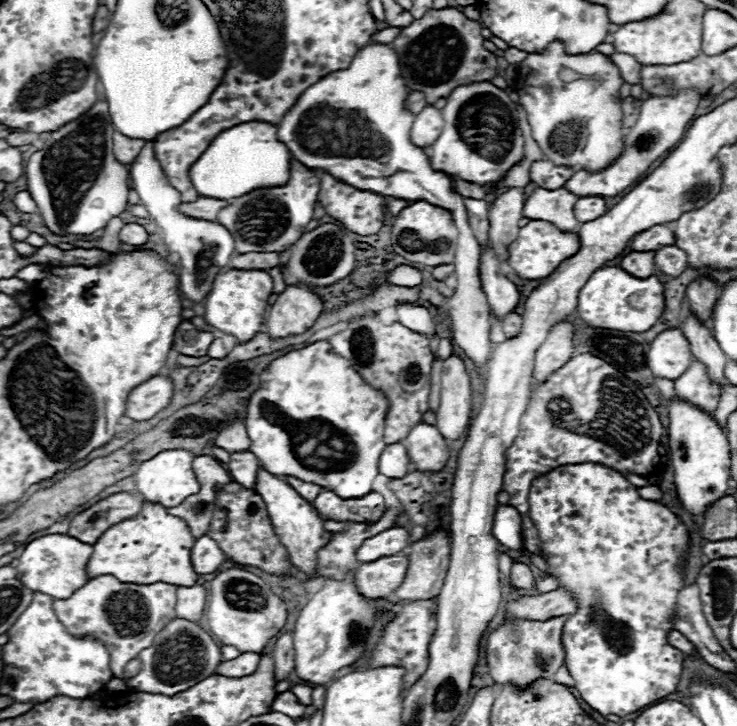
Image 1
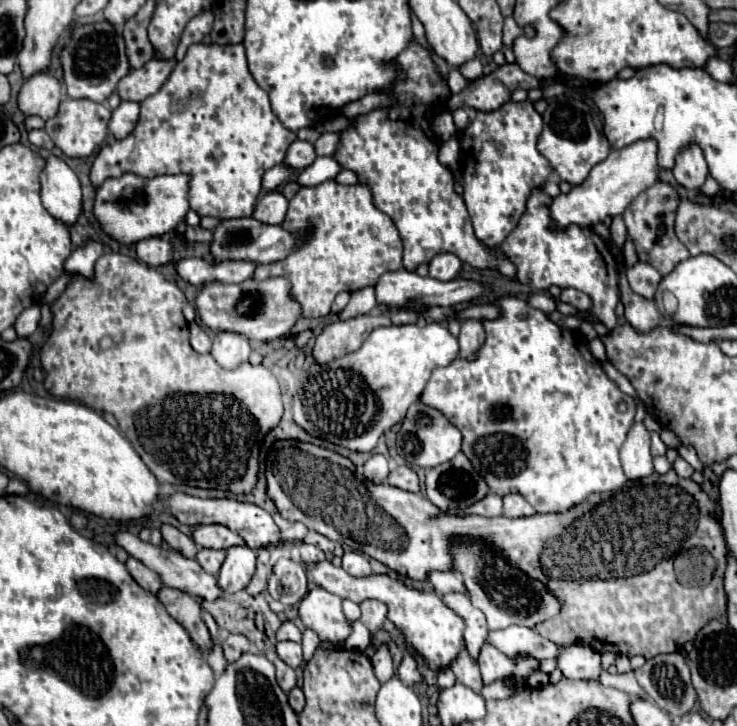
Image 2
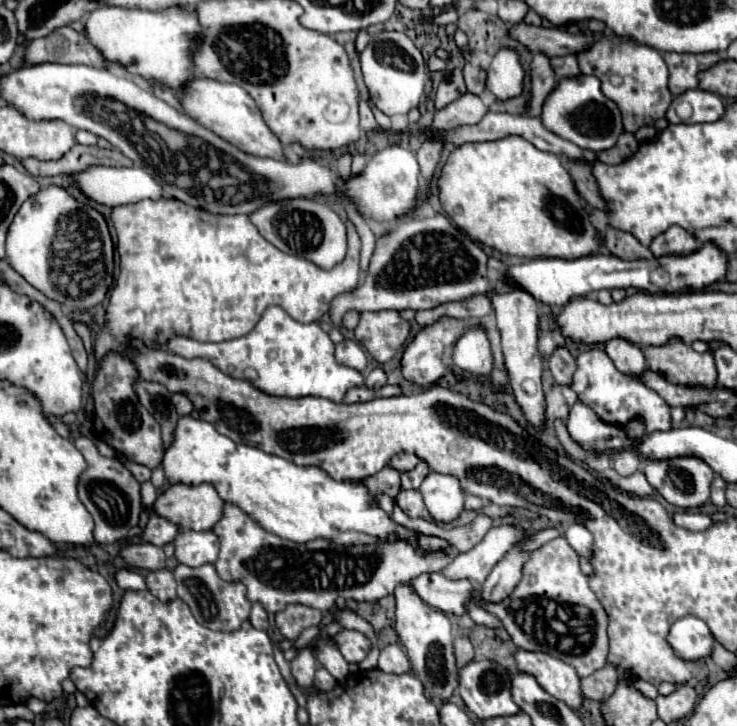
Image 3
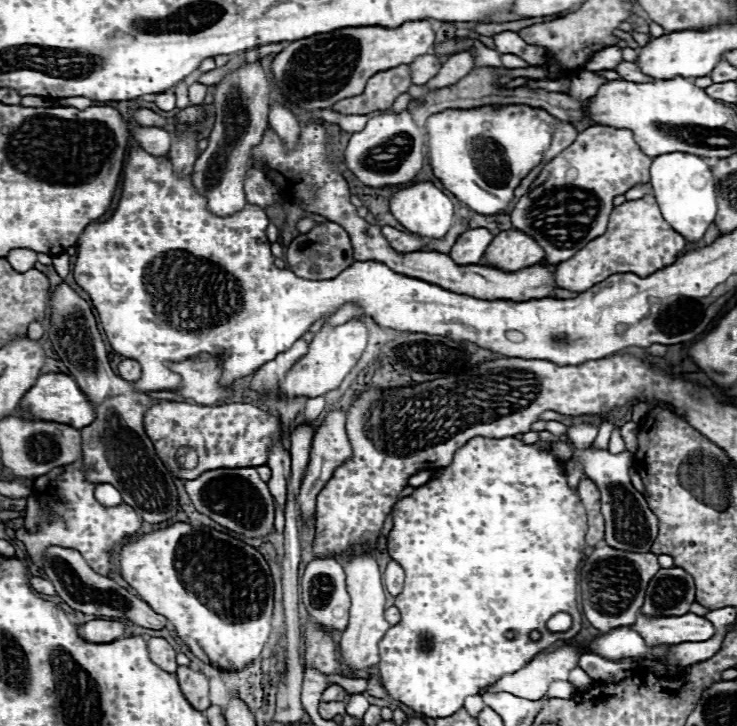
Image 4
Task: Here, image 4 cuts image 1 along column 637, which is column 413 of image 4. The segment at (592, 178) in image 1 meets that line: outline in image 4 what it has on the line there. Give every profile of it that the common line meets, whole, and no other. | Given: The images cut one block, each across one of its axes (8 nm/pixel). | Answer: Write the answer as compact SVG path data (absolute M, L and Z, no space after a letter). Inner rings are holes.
M404 110L400 114L380 114L368 120L364 130L354 132L344 150L346 168L370 188L386 188L414 182L418 176L426 150L426 130L418 128L412 116Z

